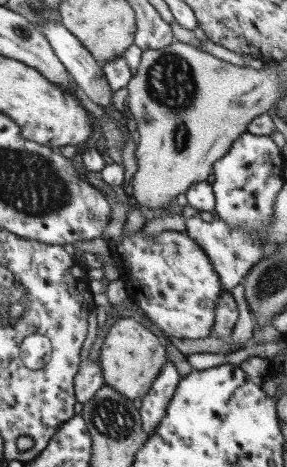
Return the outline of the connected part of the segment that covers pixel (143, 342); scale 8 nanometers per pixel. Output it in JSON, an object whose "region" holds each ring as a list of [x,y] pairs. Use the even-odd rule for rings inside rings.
{"region":[[[119,318],[108,330],[100,348],[101,368],[107,385],[112,386],[129,398],[143,398],[153,388],[155,379],[167,366],[167,352],[161,340],[134,320]]]}

